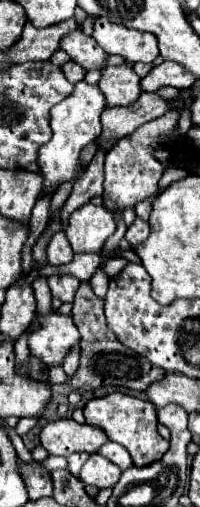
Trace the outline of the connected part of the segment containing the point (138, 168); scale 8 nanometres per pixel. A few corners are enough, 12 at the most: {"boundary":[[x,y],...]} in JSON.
{"boundary":[[178,111],[142,125],[106,153],[104,207],[126,209],[158,191],[152,147]]}

